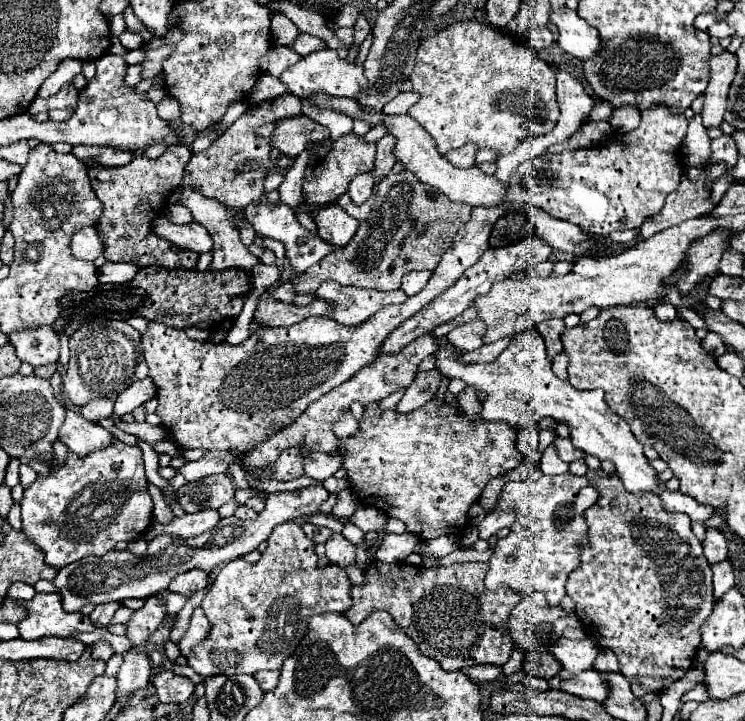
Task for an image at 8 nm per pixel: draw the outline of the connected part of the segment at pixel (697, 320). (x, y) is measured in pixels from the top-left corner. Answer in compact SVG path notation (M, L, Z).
M684 308L682 310L682 318L692 326L692 328L706 328L706 322L704 322L704 318L700 318L694 310L690 310L690 308Z

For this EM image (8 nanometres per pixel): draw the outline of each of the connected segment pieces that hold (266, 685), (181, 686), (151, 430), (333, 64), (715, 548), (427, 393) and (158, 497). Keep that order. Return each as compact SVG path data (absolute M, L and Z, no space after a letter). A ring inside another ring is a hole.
M270 670L270 672L258 672L258 674L254 674L254 678L258 680L258 684L260 684L260 688L262 688L264 692L270 692L270 690L276 688L276 684L278 684L278 676L280 676L278 670Z
M160 670L152 676L158 698L164 704L184 704L194 694L194 682L186 676L178 676L170 670Z
M120 422L118 426L120 426L120 430L138 436L142 442L148 442L150 446L154 446L154 444L160 442L160 440L164 440L164 430L162 430L162 426L152 426L152 424L146 424L146 422L144 422L144 424L138 424L138 422L132 422L132 424Z
M330 48L304 56L304 60L294 64L294 68L286 70L280 80L288 86L288 92L292 92L294 96L308 96L310 92L326 92L326 94L332 94L332 96L356 98L358 94L368 92L364 68L338 58L336 50L330 50Z
M714 528L706 530L706 540L704 540L704 556L710 566L724 562L728 556L728 540L722 536L722 532L714 532Z
M430 370L430 372L418 372L410 388L404 392L402 400L396 406L396 412L412 412L416 408L422 408L428 400L436 396L440 384L440 372Z
M148 482L147 492L153 500L154 519L161 524L167 524L168 522L172 521L175 515L172 512L171 508L166 504L160 489L151 482Z

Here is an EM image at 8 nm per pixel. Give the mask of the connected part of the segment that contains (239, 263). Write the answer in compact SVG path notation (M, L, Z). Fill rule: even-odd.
M186 186L180 188L178 196L180 196L180 204L184 204L186 208L190 208L194 220L196 220L196 222L202 222L202 224L206 226L206 230L210 232L212 240L214 240L214 260L212 260L210 270L240 268L240 270L244 270L244 272L250 276L250 280L252 280L252 270L254 270L254 266L258 266L258 264L262 264L262 262L260 262L256 256L252 256L252 254L248 252L248 248L240 242L238 230L226 220L226 208L224 208L218 200L212 200L212 198L206 198L206 196L198 194L198 192L192 192L192 188L186 188Z

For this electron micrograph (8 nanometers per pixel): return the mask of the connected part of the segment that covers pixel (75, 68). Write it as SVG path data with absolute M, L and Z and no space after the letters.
M66 58L58 64L56 72L52 72L40 86L38 96L52 96L58 94L58 90L66 84L72 84L72 80L78 76L78 72L82 70L82 62L74 60L74 58Z

